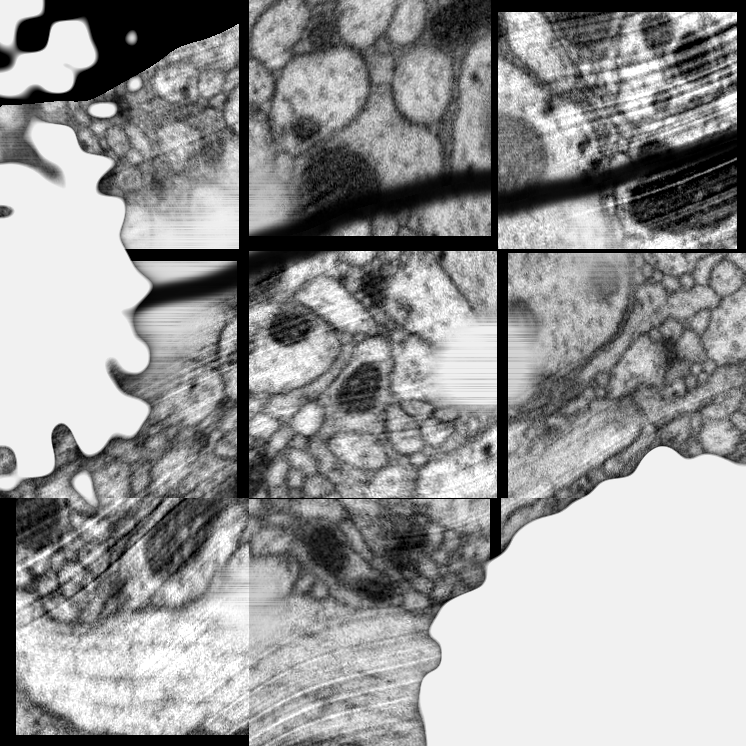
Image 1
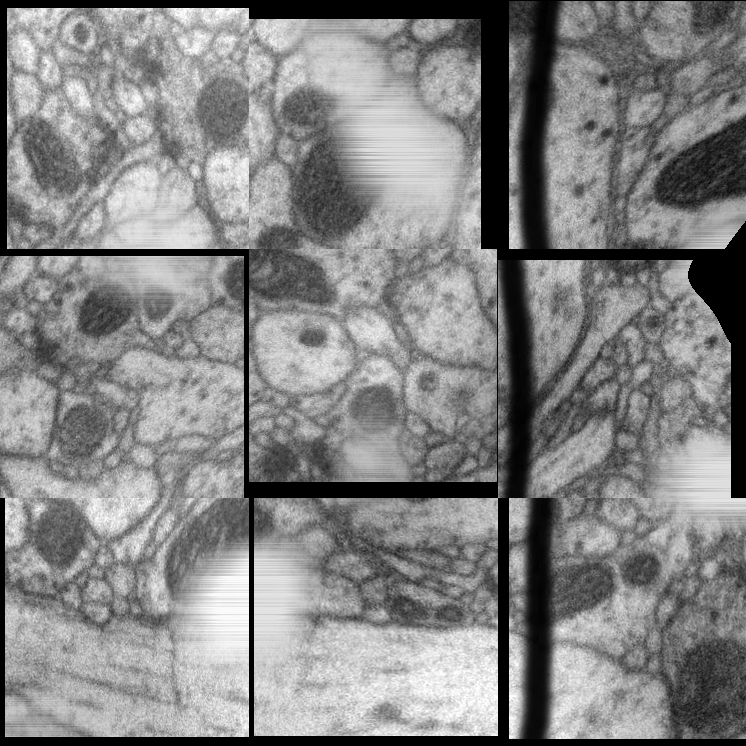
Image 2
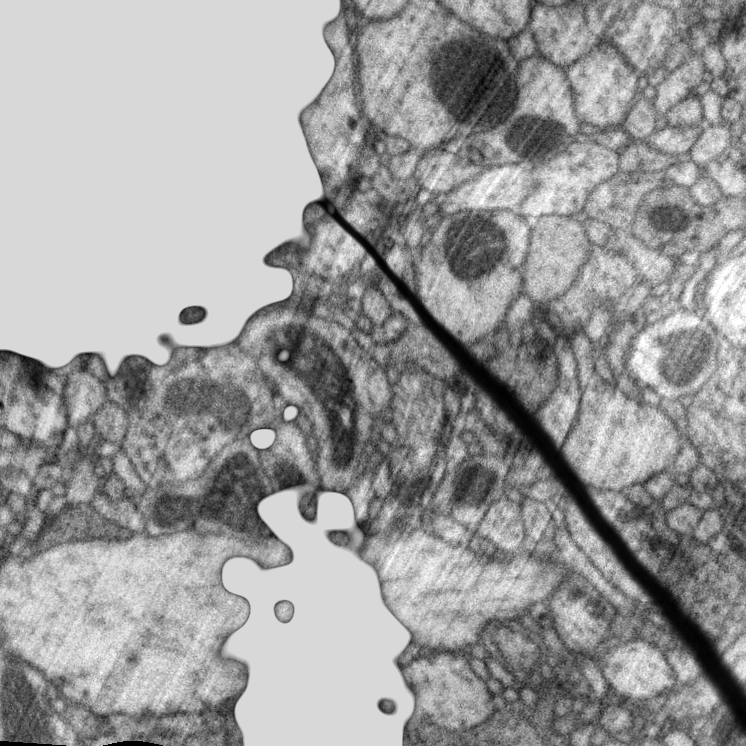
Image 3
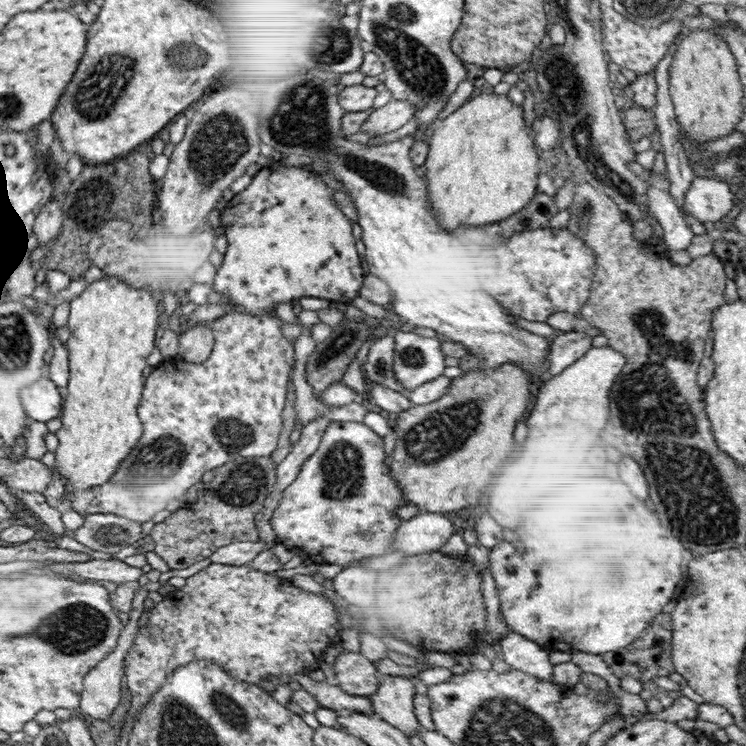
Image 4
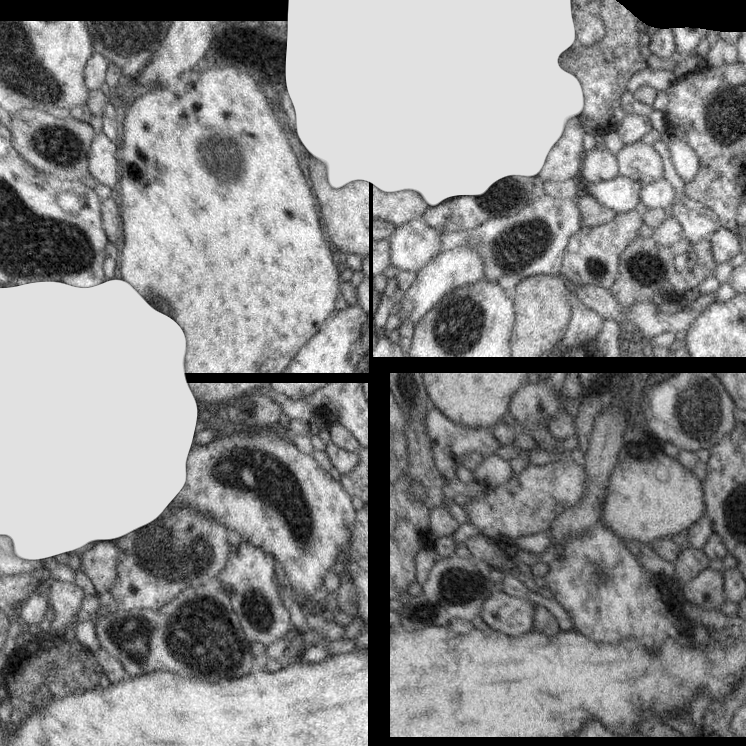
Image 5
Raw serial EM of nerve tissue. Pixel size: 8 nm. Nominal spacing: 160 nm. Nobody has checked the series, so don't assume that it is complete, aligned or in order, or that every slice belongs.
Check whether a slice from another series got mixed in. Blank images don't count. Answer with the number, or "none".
4

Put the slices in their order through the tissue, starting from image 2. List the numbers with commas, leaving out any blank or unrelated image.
2, 1, 5, 3

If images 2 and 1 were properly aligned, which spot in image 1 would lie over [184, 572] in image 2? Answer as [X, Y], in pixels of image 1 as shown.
[163, 550]

